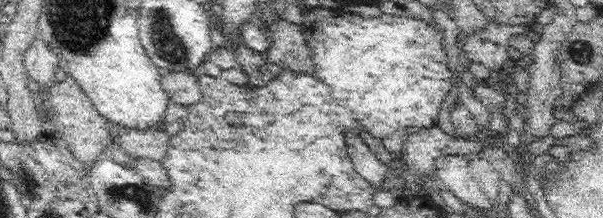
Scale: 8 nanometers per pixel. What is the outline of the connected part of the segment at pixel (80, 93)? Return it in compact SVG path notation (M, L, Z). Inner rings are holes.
M68 72L64 74L64 78L60 82L54 83L54 86L50 88L44 112L54 122L54 128L47 136L63 138L70 145L76 159L82 160L86 165L90 166L94 160L101 157L101 151L108 144L108 141L112 140L107 120L96 112L88 95Z

